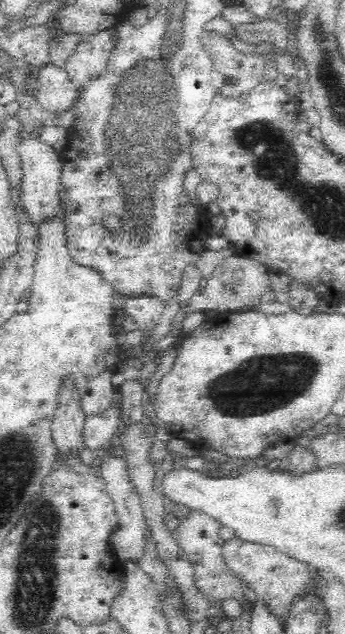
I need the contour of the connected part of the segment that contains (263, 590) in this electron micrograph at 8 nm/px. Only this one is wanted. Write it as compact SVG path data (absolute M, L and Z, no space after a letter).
M229 539L223 545L223 558L232 572L255 591L256 596L264 598L268 607L277 615L287 615L293 598L307 586L309 569L307 564L280 553L273 545L247 542L241 539Z

